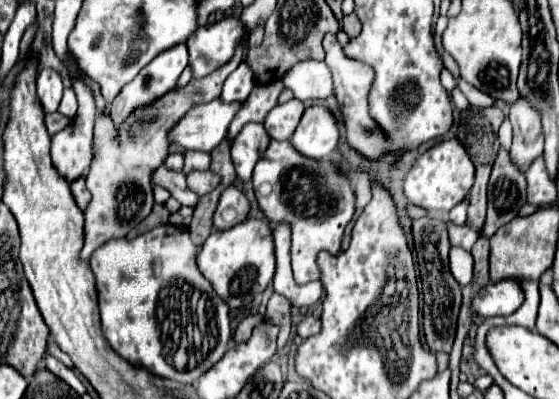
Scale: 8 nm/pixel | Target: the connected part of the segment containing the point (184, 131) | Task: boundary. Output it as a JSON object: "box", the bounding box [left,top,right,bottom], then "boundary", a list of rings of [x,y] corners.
{"box":[171,97,241,151],"boundary":[[[221,97],[191,109],[171,131],[171,139],[193,151],[213,151],[227,135],[229,123],[241,103],[225,103]]]}

